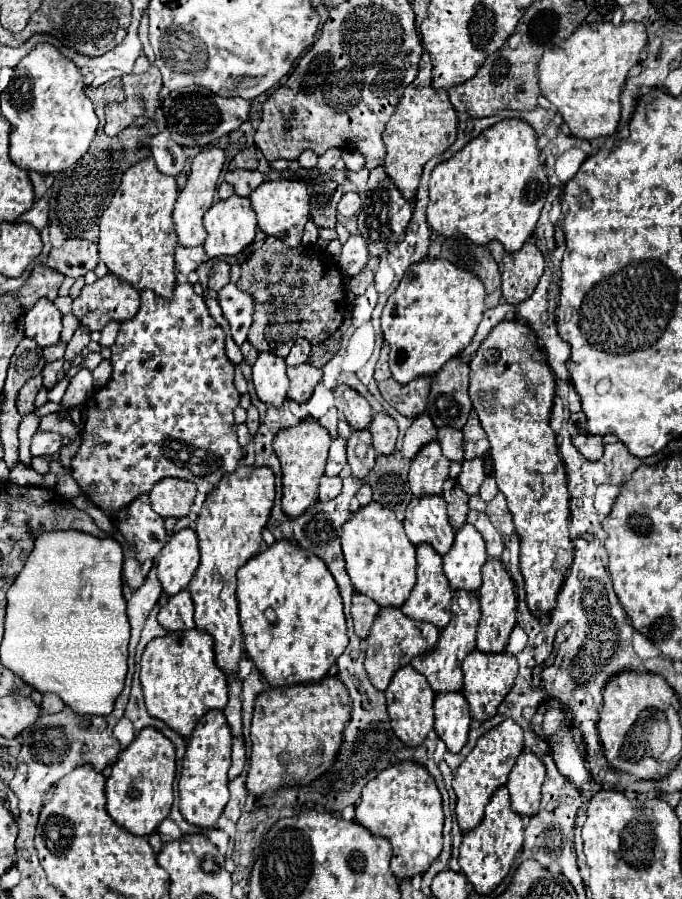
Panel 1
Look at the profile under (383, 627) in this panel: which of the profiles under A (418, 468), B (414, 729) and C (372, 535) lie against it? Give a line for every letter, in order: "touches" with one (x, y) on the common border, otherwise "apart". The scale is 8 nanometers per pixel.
A: apart
B: touches (394, 674)
C: touches (390, 606)

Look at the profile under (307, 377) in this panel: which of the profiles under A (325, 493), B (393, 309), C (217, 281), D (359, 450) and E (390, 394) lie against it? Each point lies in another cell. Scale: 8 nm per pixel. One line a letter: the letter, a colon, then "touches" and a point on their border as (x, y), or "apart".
A: apart
B: apart
C: apart
D: apart
E: apart

